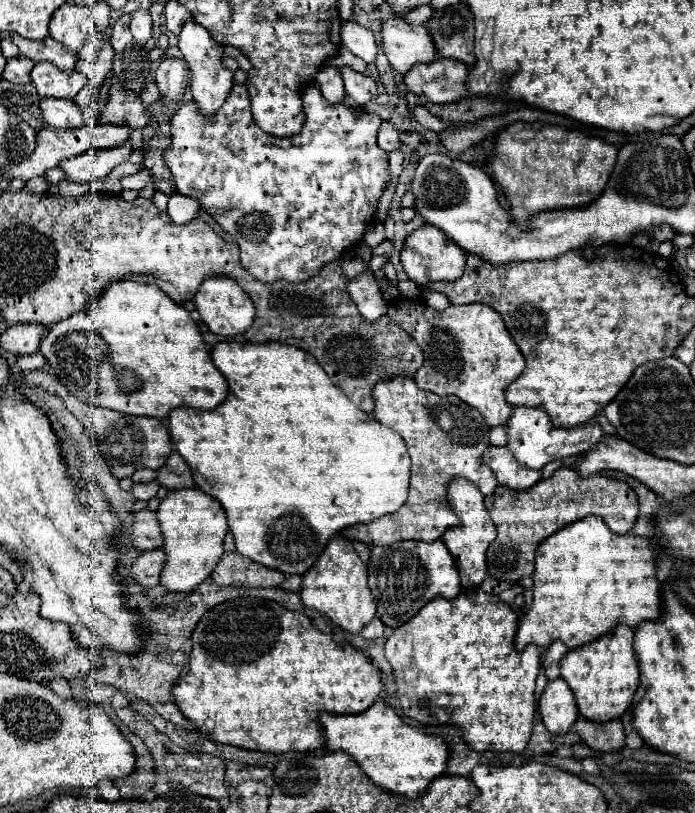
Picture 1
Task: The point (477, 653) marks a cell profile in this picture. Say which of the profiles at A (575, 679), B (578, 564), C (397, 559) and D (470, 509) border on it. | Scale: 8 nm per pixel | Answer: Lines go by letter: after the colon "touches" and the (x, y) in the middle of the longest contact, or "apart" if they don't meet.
A: apart
B: touches (528, 644)
C: touches (424, 606)
D: touches (471, 587)

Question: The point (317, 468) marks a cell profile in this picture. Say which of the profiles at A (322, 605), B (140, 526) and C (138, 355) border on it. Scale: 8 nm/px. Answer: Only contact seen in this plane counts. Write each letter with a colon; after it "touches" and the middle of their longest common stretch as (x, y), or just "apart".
A: touches (319, 555)
B: apart
C: touches (218, 404)

